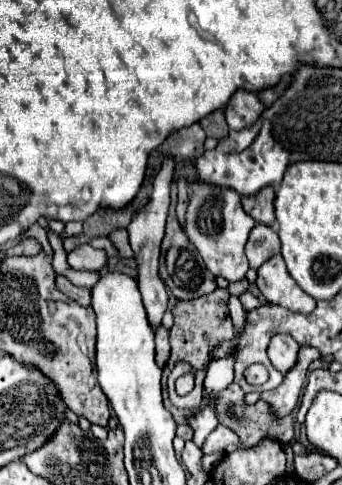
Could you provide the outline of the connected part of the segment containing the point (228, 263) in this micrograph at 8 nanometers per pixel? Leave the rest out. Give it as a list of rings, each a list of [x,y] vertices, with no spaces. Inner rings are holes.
[[[202,181],[190,183],[190,201],[186,209],[186,237],[198,249],[206,269],[228,281],[244,279],[248,271],[248,259],[244,255],[244,245],[250,229],[256,221],[242,209],[240,195],[234,189],[222,189],[222,185],[202,185]]]

